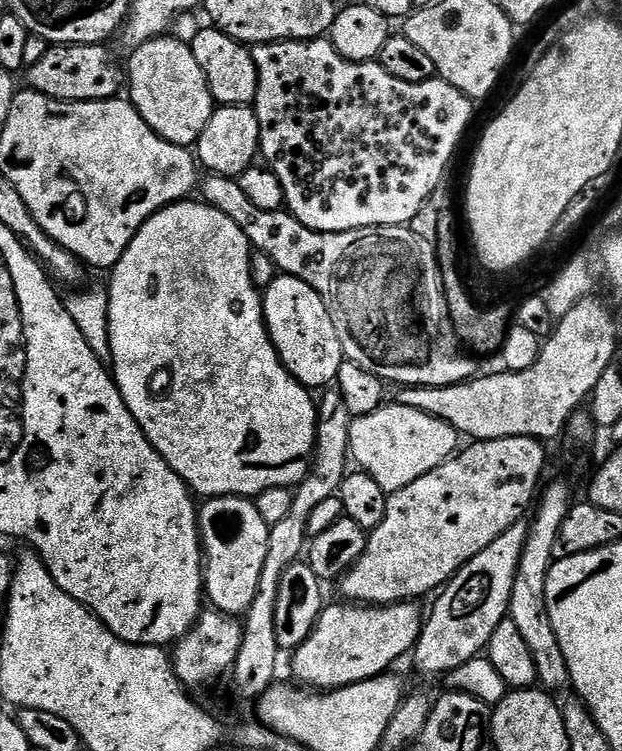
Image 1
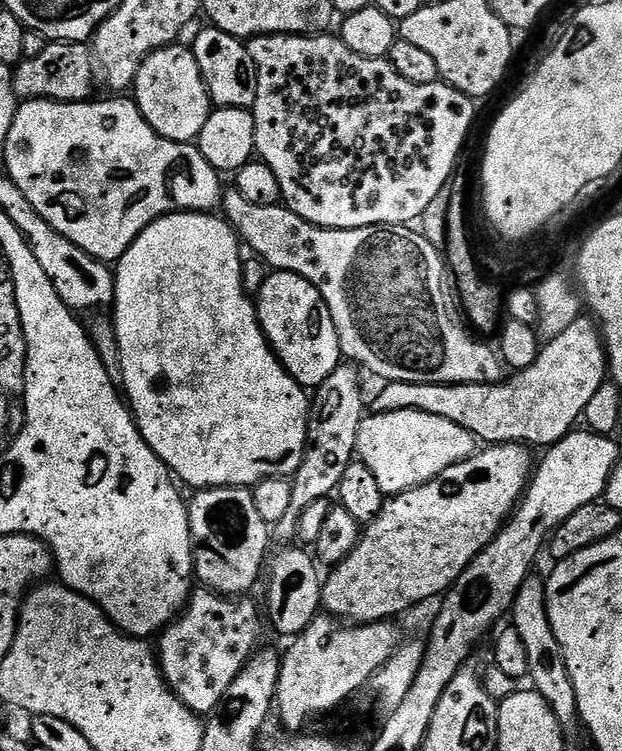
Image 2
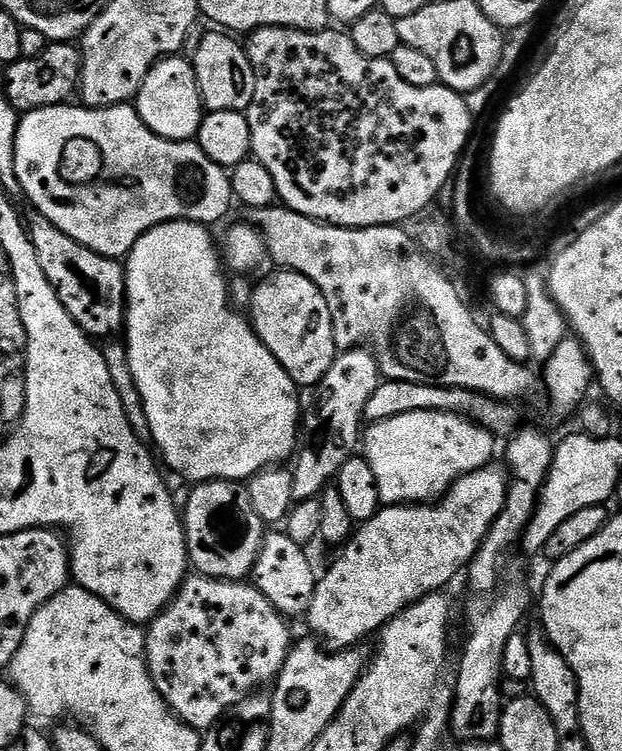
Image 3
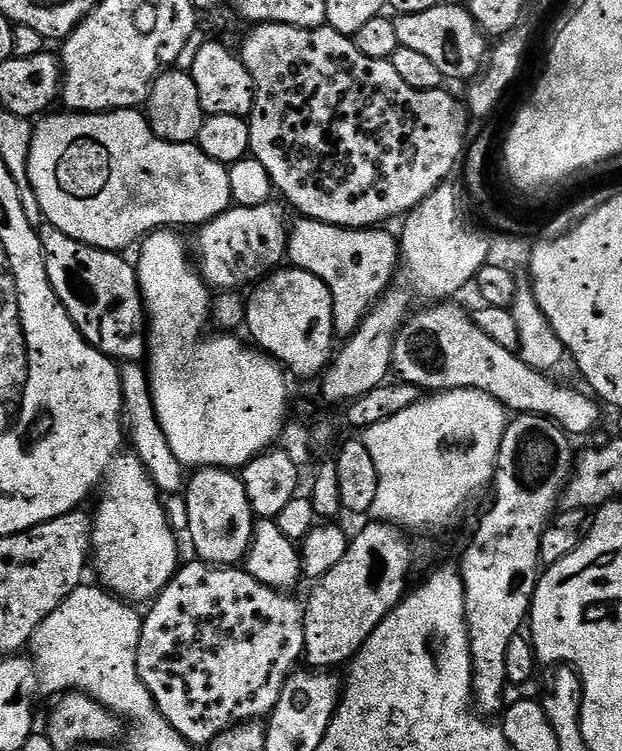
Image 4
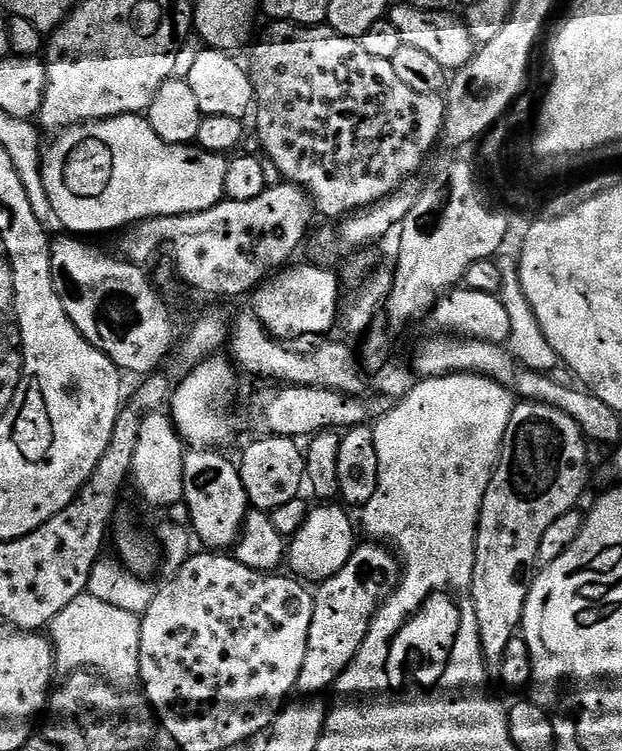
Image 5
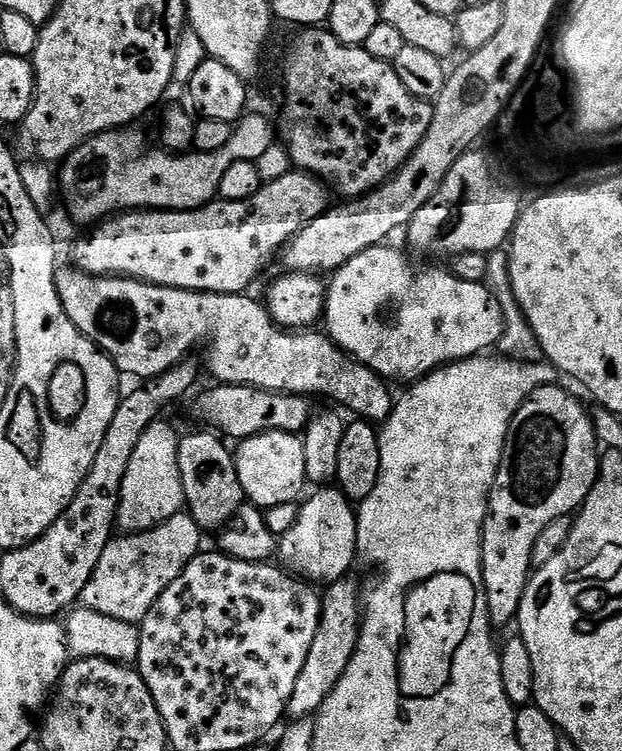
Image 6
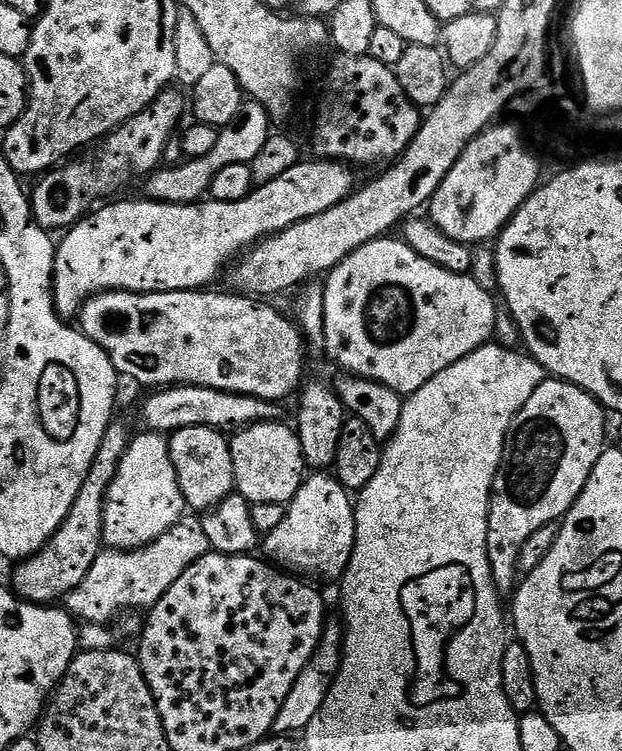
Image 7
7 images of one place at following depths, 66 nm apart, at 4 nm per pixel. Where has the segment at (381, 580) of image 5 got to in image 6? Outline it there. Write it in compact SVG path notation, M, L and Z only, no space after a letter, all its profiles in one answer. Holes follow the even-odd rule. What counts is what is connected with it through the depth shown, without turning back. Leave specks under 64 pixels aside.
M352 578L336 580L327 585L320 602L318 634L314 634L310 654L306 654L306 666L302 666L302 674L298 674L298 682L294 682L294 694L290 694L287 715L292 720L315 717L326 702L326 698L330 698L342 674L346 674L346 666L350 666L350 658L360 637L361 619L362 592L360 596Z

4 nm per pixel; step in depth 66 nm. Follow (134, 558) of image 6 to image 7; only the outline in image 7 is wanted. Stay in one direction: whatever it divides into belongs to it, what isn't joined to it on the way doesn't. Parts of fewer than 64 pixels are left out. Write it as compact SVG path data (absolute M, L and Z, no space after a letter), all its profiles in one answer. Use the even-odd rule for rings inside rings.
M186 514L166 534L144 548L130 552L103 549L86 578L65 597L65 609L83 623L105 626L111 623L110 618L116 614L120 616L150 610L170 590L170 586L209 551L211 548L203 519Z

